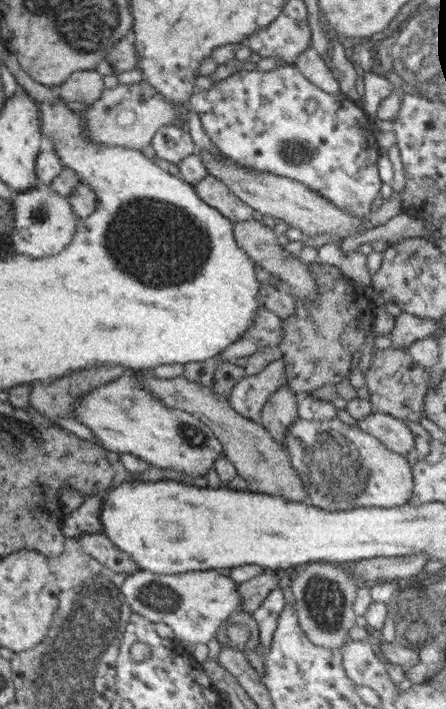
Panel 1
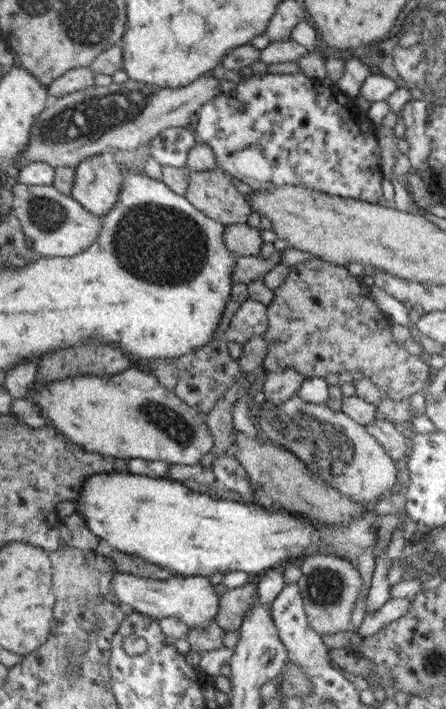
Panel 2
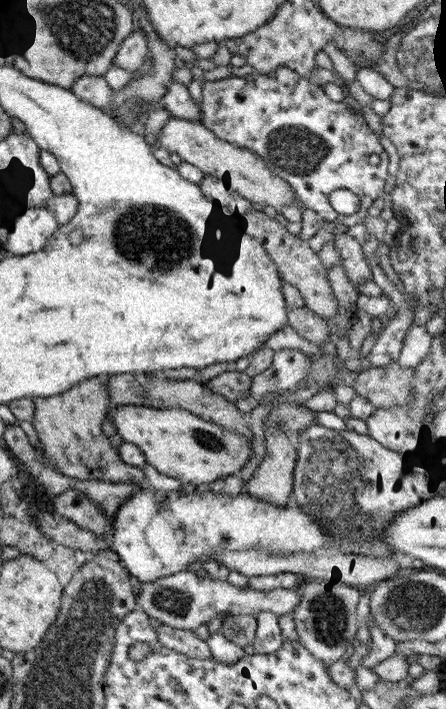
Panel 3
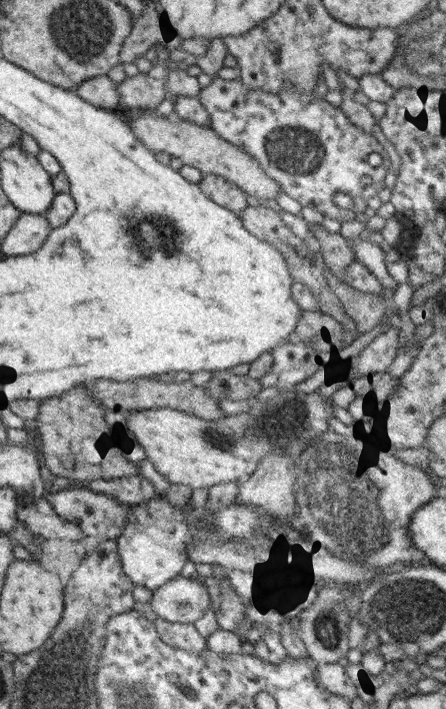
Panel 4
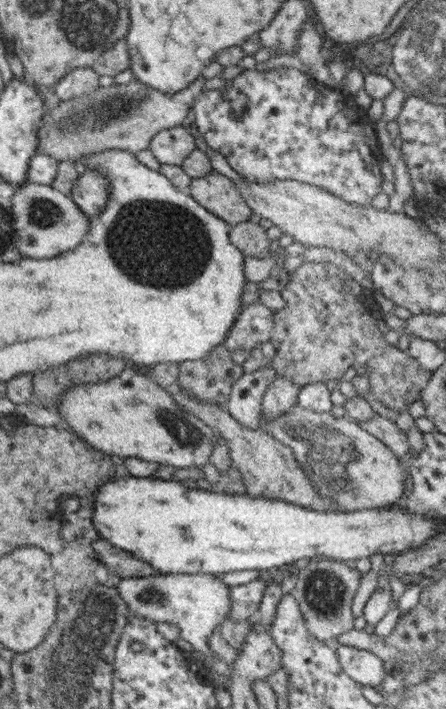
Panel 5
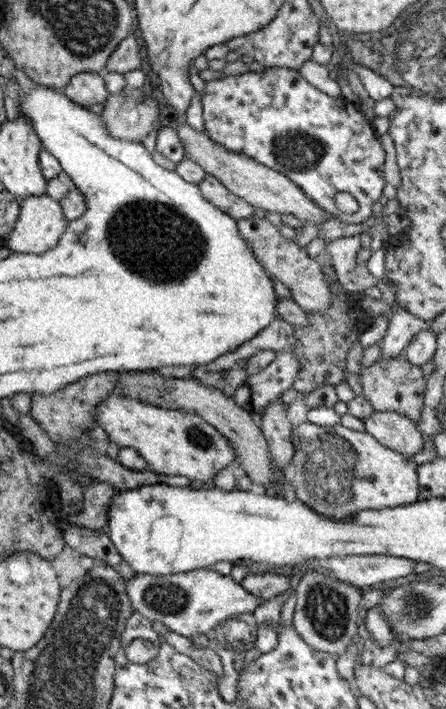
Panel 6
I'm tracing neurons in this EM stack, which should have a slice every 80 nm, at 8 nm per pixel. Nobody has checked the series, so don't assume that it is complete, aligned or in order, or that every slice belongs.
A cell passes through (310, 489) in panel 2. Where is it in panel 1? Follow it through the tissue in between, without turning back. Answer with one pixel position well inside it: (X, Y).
(265, 465)

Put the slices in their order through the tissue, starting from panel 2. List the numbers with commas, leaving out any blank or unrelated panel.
2, 5, 1, 6, 3, 4

